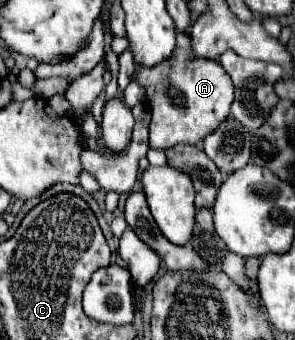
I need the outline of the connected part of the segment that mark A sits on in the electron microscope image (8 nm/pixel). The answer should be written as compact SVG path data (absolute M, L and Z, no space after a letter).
M177 31L177 47L173 55L155 67L135 65L135 81L145 89L145 103L151 111L151 147L169 149L177 143L197 145L201 137L217 129L233 101L233 83L221 63L193 55L189 33Z

